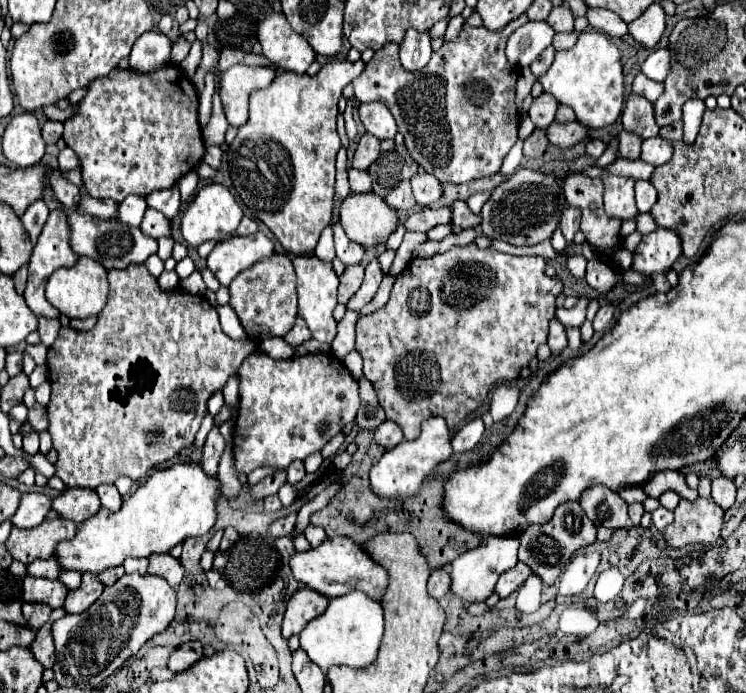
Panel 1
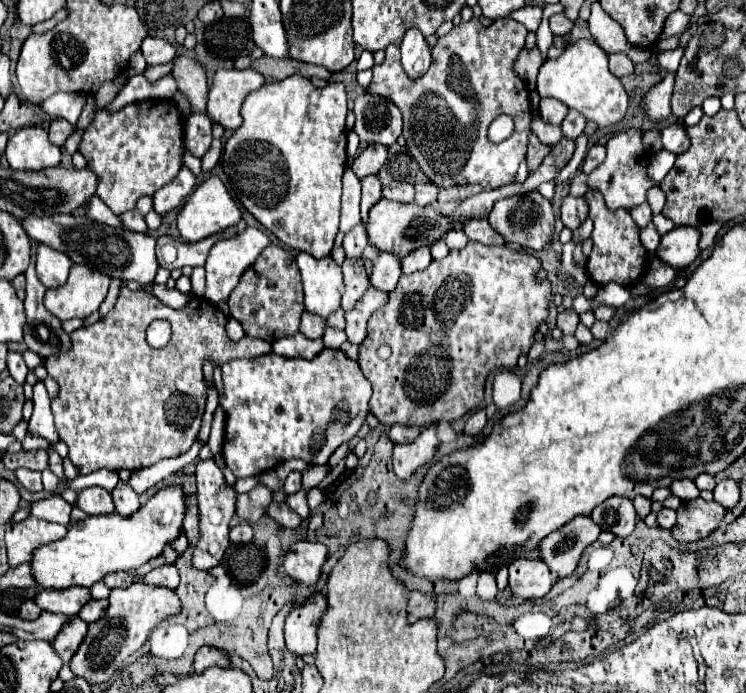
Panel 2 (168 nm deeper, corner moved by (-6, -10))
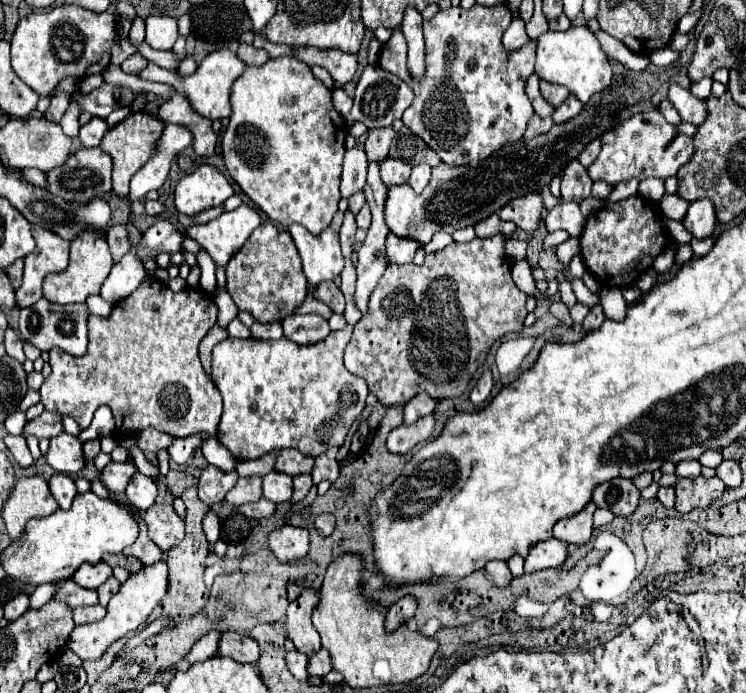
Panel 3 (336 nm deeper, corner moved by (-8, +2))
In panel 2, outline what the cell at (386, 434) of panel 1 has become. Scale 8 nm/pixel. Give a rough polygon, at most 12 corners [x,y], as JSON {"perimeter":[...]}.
{"perimeter":[[395,424],[389,438],[395,444],[413,442],[421,426]]}

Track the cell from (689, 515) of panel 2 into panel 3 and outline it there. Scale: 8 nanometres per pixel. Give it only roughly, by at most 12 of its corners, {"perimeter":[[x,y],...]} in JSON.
{"perimeter":[[717,476],[679,478],[675,510],[689,514],[723,496]]}

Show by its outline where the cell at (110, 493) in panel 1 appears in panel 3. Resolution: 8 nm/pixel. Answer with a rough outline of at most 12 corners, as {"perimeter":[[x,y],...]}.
{"perimeter":[[135,474],[125,494],[131,506],[145,512],[157,498],[151,478]]}

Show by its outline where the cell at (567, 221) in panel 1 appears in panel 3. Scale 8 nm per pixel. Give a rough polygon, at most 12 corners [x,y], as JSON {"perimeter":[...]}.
{"perimeter":[[579,160],[563,170],[561,200],[581,204],[593,180]]}

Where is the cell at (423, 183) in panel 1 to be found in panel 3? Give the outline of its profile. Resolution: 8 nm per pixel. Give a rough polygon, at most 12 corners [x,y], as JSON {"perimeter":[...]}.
{"perimeter":[[427,164],[413,166],[409,184],[415,192],[431,180],[431,168]]}

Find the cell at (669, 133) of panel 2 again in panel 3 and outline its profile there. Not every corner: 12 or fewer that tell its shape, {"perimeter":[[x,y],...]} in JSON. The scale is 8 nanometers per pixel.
{"perimeter":[[679,84],[669,88],[667,100],[681,122],[701,126],[707,118],[705,102]]}

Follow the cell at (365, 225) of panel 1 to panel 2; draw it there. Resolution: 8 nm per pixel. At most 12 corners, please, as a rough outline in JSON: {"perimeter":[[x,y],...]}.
{"perimeter":[[383,198],[365,224],[369,244],[405,258],[465,220]]}

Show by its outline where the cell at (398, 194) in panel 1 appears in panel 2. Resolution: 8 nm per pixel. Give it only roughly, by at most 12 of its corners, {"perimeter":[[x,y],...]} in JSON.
{"perimeter":[[411,184],[383,186],[383,198],[413,202]]}

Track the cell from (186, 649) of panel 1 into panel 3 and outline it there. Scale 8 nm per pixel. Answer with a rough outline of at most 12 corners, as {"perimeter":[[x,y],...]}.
{"perimeter":[[227,630],[217,654],[237,662],[259,658],[259,644],[245,634]]}

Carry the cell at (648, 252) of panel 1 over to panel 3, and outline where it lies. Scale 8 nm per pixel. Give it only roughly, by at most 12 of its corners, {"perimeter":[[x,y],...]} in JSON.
{"perimeter":[[711,200],[691,204],[681,222],[697,240],[711,236]]}

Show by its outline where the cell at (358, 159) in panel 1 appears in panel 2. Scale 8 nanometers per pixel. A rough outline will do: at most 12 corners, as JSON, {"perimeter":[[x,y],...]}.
{"perimeter":[[369,144],[355,156],[357,178],[377,174],[387,160],[387,146]]}

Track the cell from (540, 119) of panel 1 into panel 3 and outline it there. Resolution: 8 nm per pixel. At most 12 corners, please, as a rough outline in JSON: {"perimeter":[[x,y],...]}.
{"perimeter":[[541,82],[541,96],[553,108],[567,100],[569,90]]}

